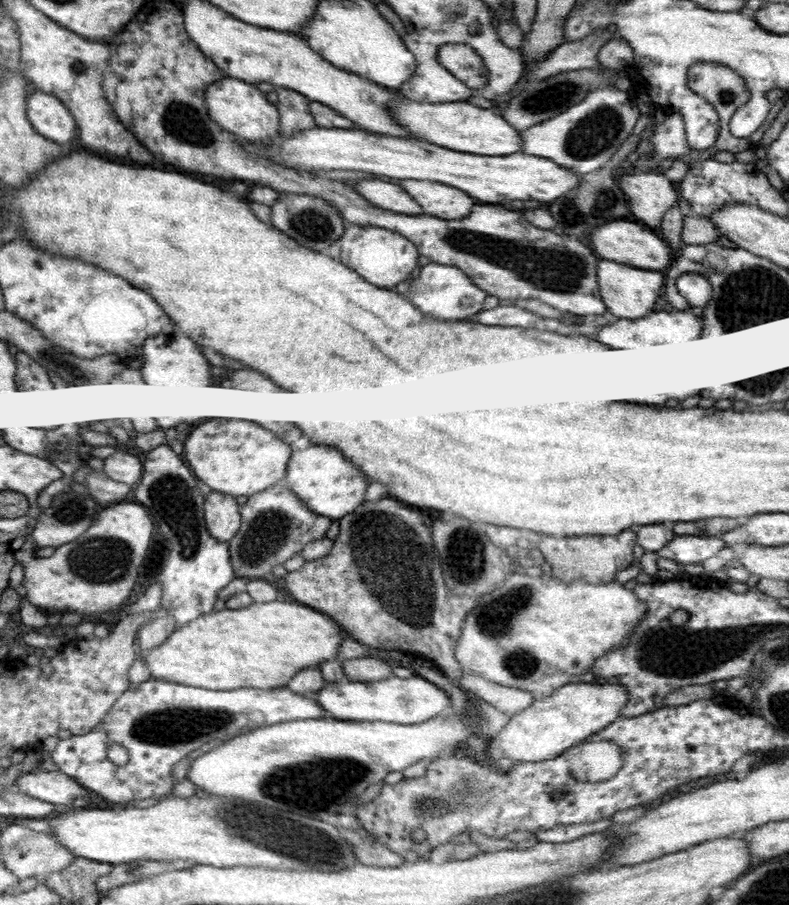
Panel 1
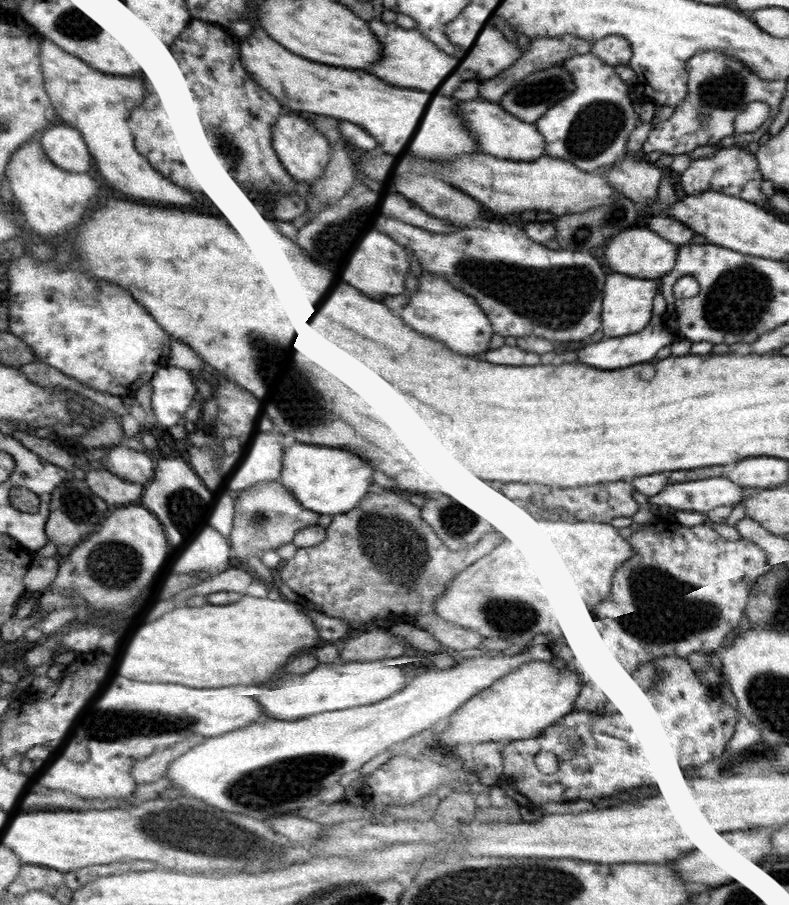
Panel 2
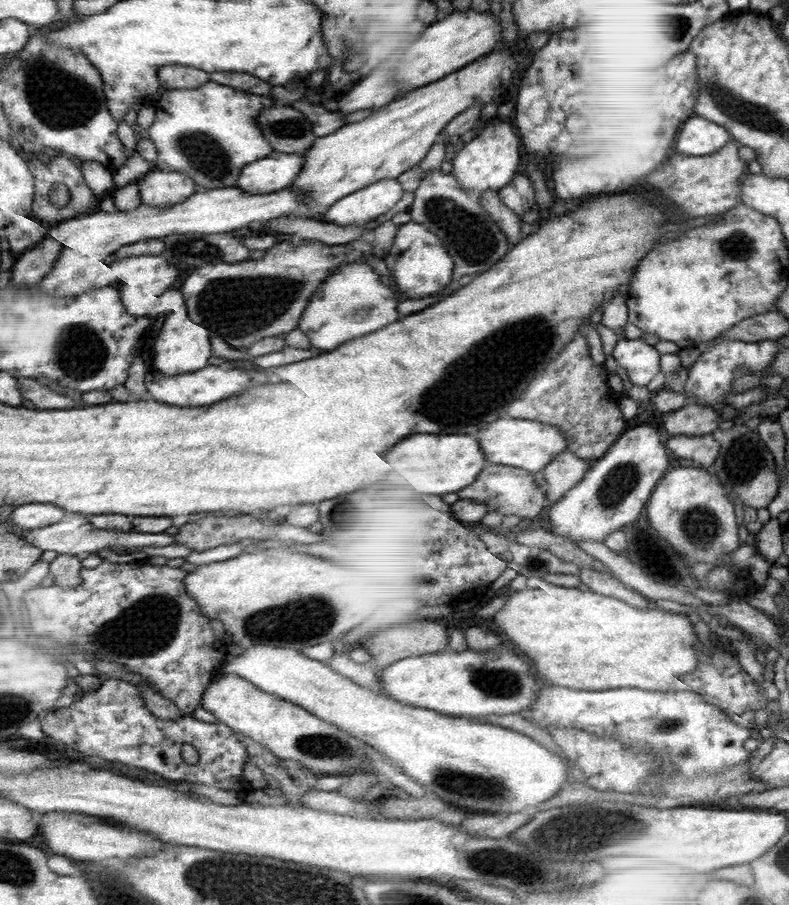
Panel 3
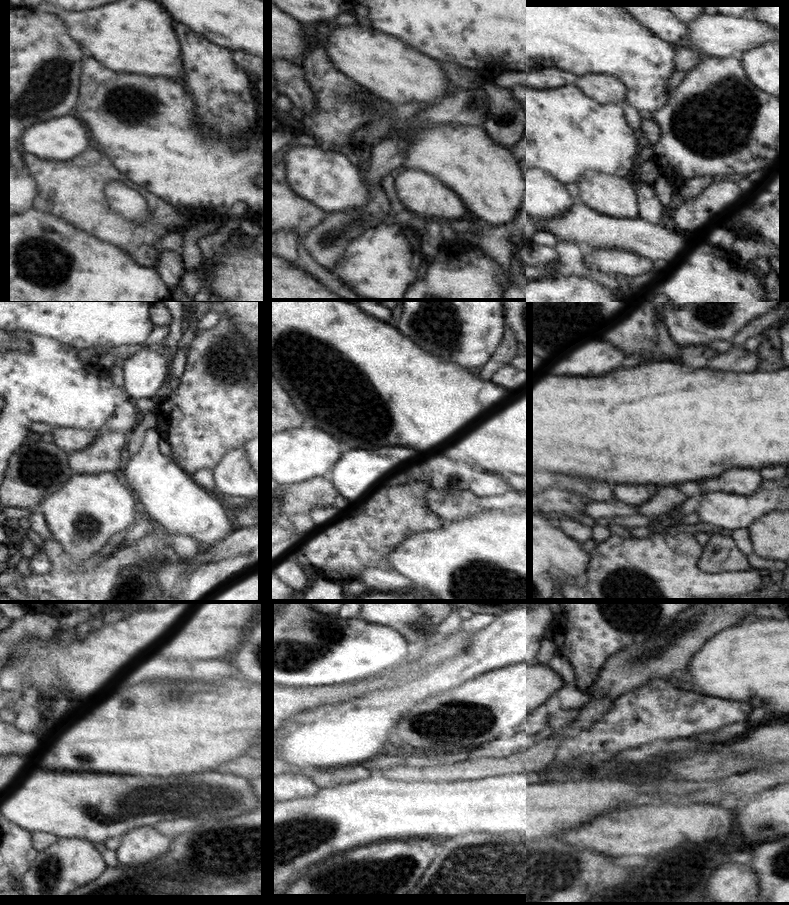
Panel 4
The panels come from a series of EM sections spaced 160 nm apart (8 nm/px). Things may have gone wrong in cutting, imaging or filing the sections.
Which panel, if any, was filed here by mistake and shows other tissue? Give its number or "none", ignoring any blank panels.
none

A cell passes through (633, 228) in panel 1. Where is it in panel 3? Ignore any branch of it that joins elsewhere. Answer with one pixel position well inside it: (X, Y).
(136, 279)

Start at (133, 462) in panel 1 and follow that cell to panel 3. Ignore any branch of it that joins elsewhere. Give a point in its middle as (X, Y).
(691, 419)

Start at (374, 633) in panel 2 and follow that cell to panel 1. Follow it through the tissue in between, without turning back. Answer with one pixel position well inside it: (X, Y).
(371, 669)

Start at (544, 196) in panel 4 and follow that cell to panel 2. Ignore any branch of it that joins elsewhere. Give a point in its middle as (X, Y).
(494, 132)

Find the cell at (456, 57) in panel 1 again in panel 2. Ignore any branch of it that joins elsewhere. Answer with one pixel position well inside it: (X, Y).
(407, 61)

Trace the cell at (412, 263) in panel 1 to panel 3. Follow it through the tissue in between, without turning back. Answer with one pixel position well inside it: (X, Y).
(420, 262)

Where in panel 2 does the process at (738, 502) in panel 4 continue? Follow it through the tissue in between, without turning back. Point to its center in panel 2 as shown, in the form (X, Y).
(700, 496)

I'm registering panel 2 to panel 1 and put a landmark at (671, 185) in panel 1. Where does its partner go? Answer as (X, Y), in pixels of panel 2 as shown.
(668, 184)

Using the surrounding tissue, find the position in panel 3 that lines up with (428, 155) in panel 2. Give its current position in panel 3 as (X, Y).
(367, 173)

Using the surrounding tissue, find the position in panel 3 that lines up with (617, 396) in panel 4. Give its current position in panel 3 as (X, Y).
(174, 431)

